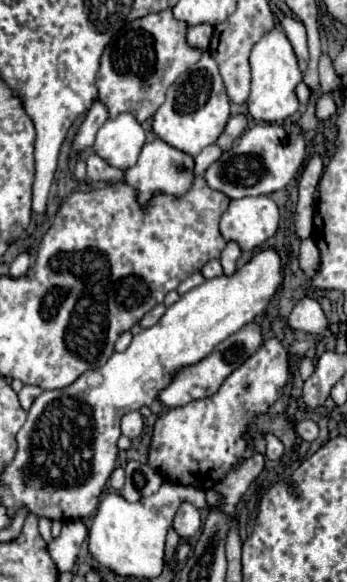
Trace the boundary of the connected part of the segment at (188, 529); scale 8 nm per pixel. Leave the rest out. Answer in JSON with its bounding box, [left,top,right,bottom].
[172,502,202,540]

